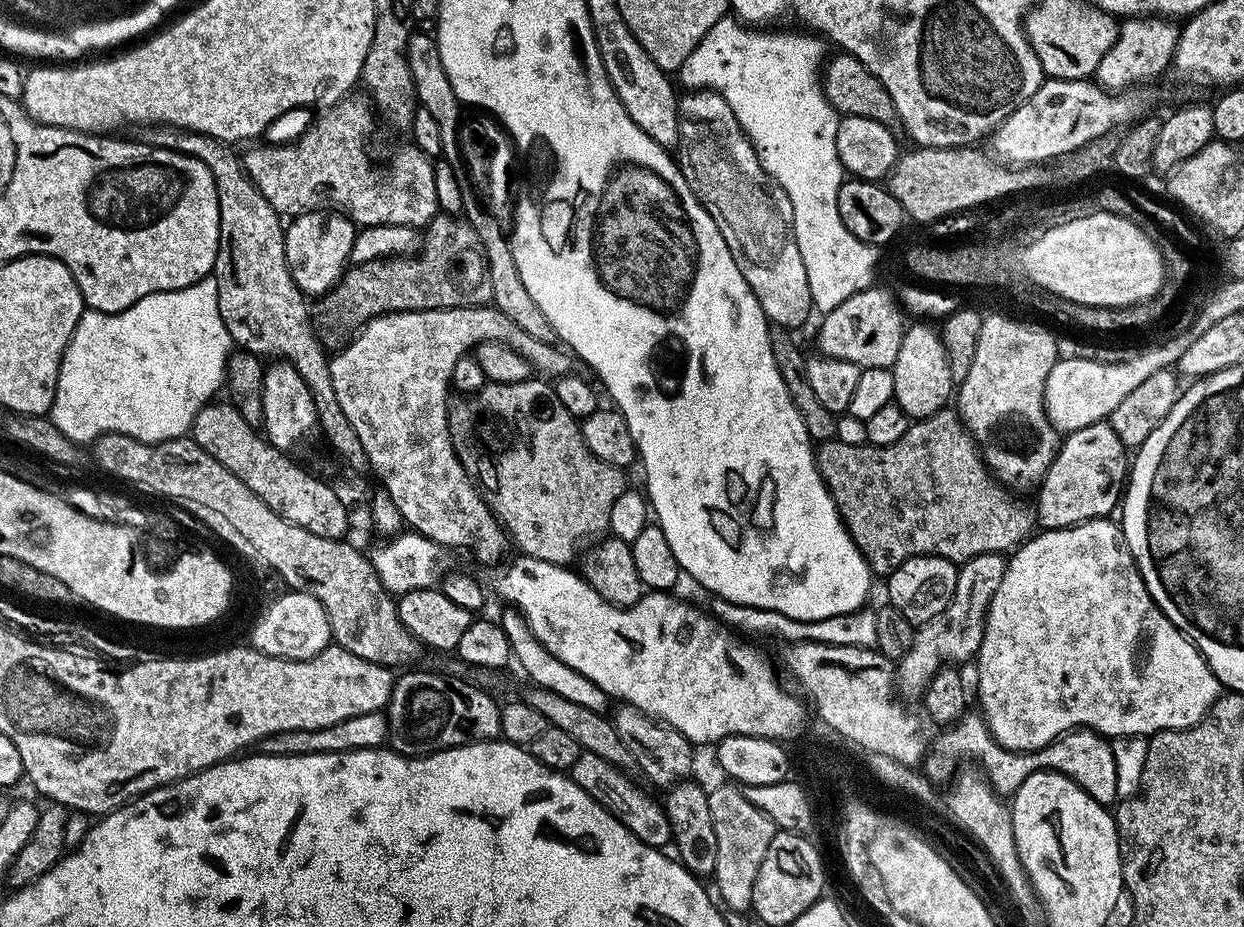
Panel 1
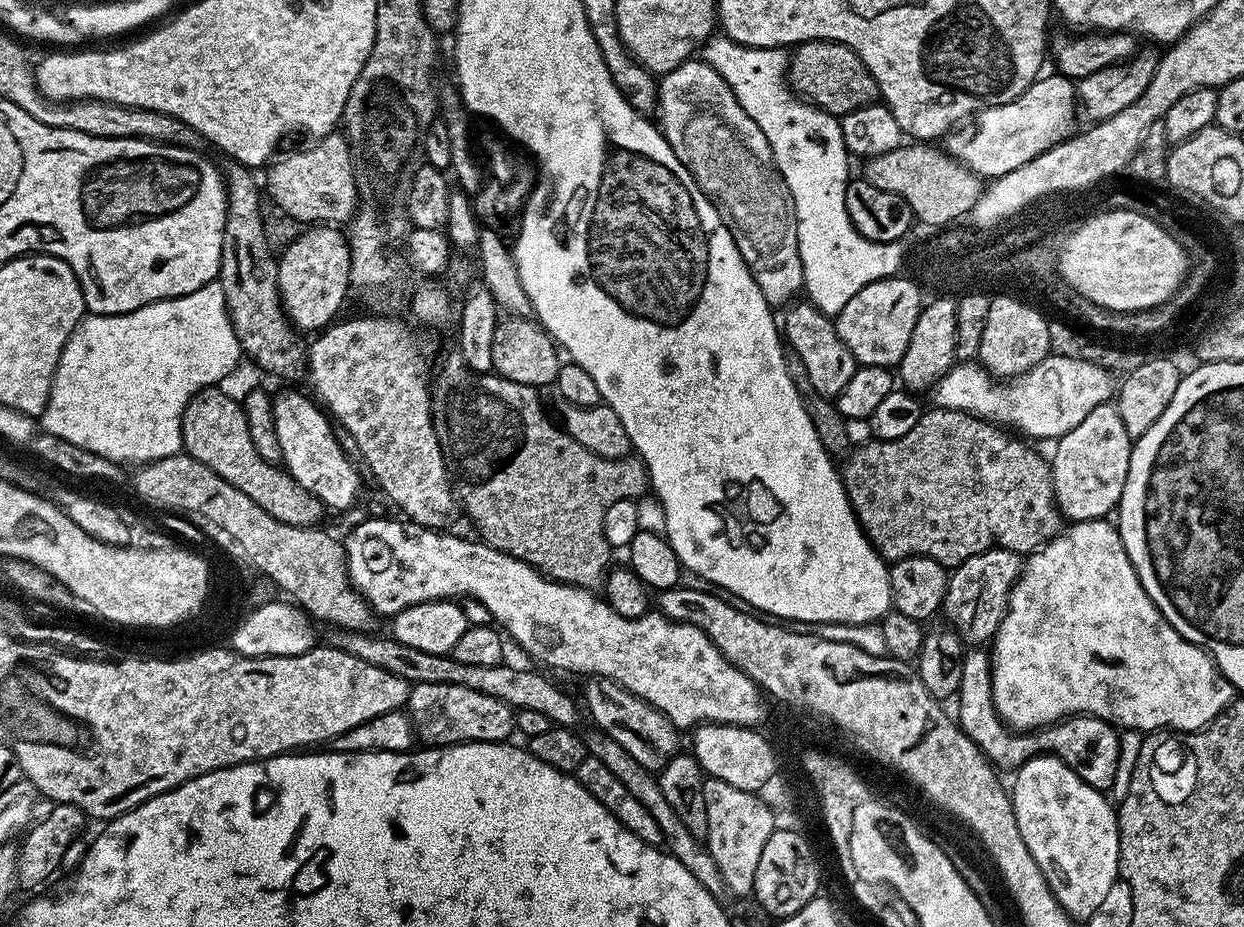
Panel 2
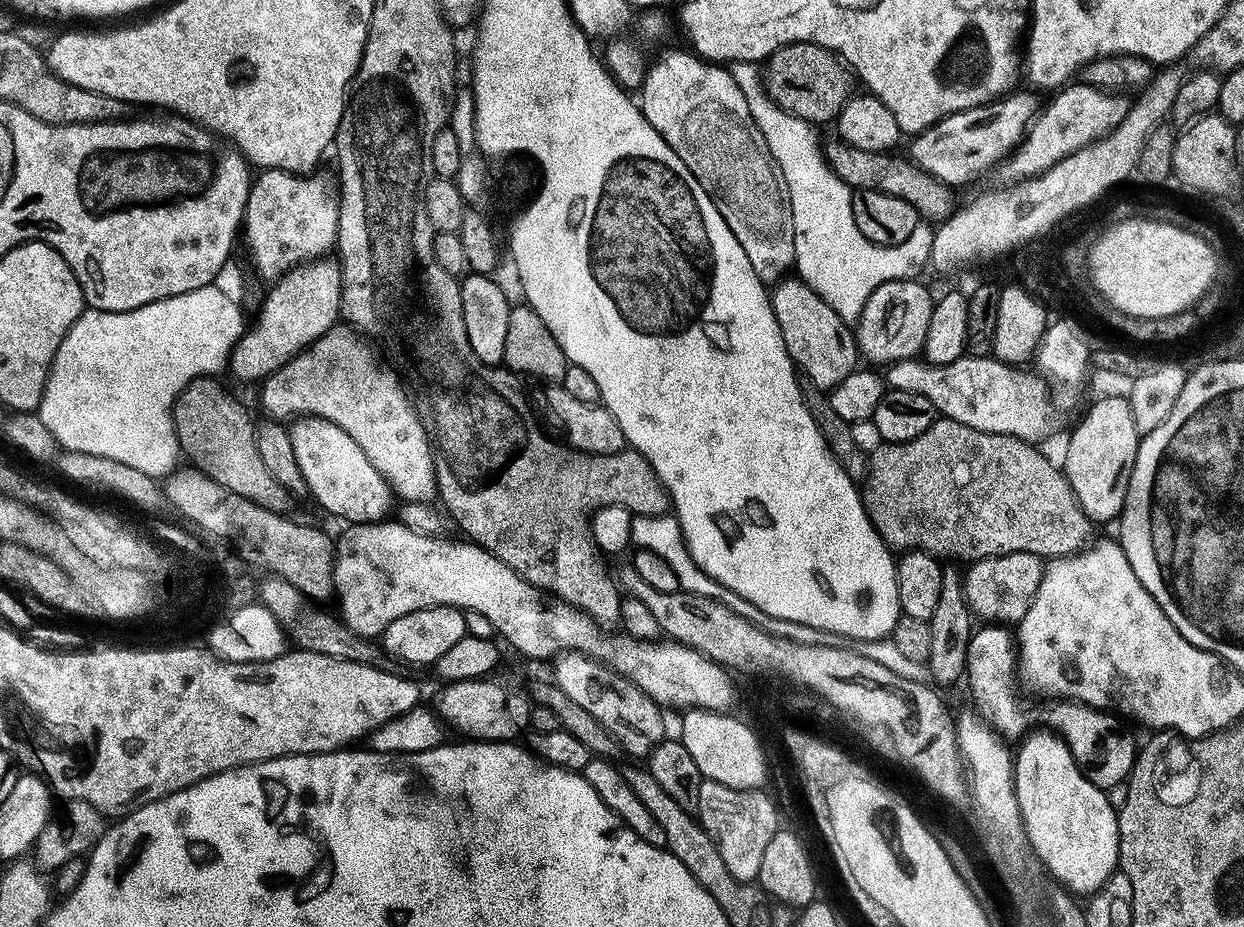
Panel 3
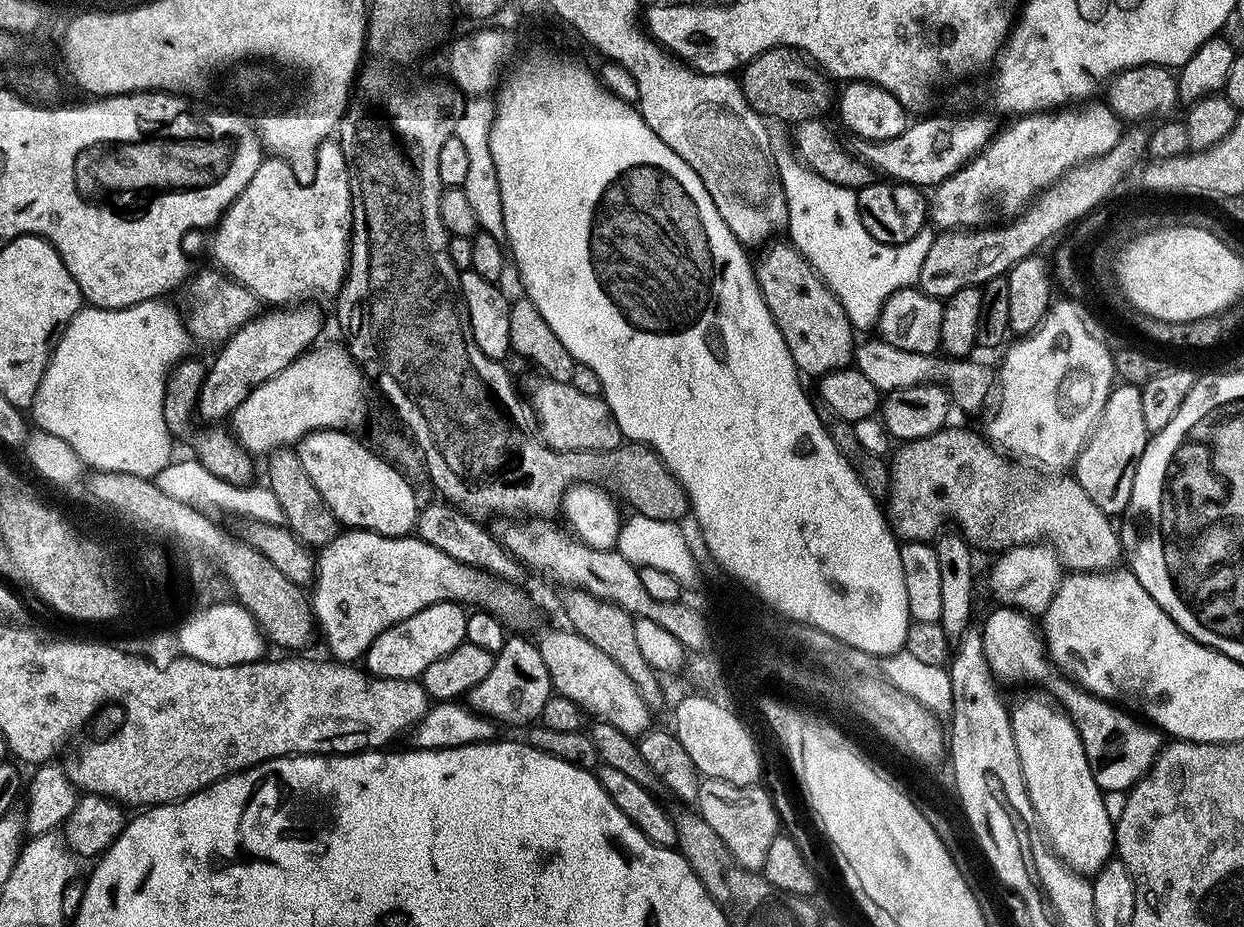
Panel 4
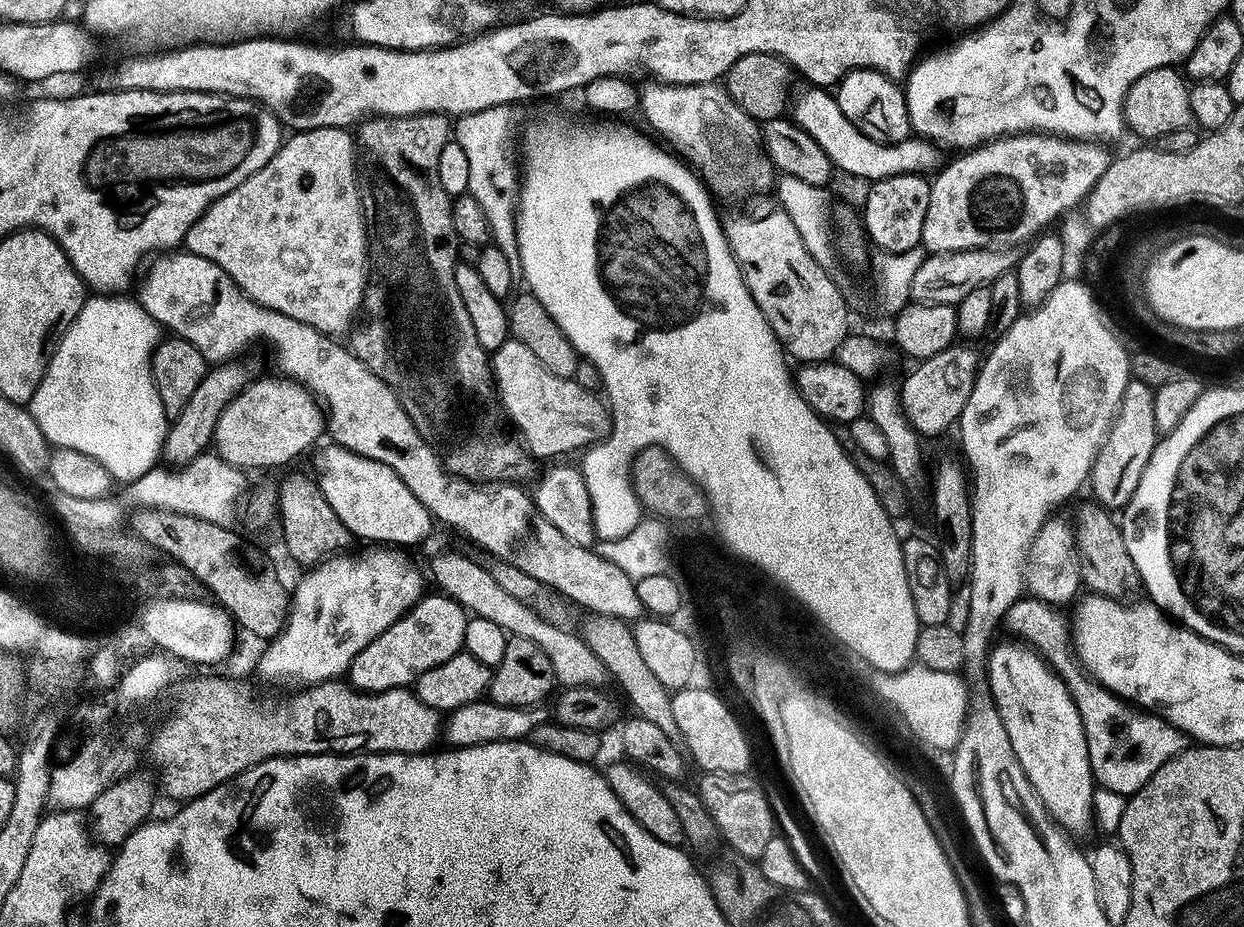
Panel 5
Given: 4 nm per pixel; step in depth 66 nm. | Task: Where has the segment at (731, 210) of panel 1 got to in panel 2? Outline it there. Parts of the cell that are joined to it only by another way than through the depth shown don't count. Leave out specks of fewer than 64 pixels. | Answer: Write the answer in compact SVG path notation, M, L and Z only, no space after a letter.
M696 58L678 65L658 84L658 124L678 162L682 162L684 169L692 176L692 183L699 186L704 197L718 210L722 222L728 227L742 254L744 265L750 270L754 282L758 282L766 302L773 306L788 306L799 297L796 295L804 292L804 267L798 254L800 239L794 202L783 178L775 171L767 172L760 165L759 158L748 149L747 142L740 137L740 132L736 129L736 107L737 102L728 89L728 83L716 75L708 64Z

